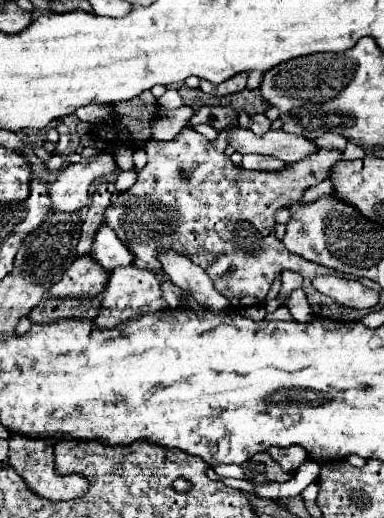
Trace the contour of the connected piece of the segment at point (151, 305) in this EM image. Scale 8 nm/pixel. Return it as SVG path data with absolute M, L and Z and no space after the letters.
M123 266L123 268L115 268L109 274L107 286L105 286L105 296L101 300L101 308L99 314L95 316L93 324L97 328L113 328L115 324L147 314L147 312L159 312L167 308L165 300L161 298L161 288L159 288L159 280L151 270L141 270L137 266Z

